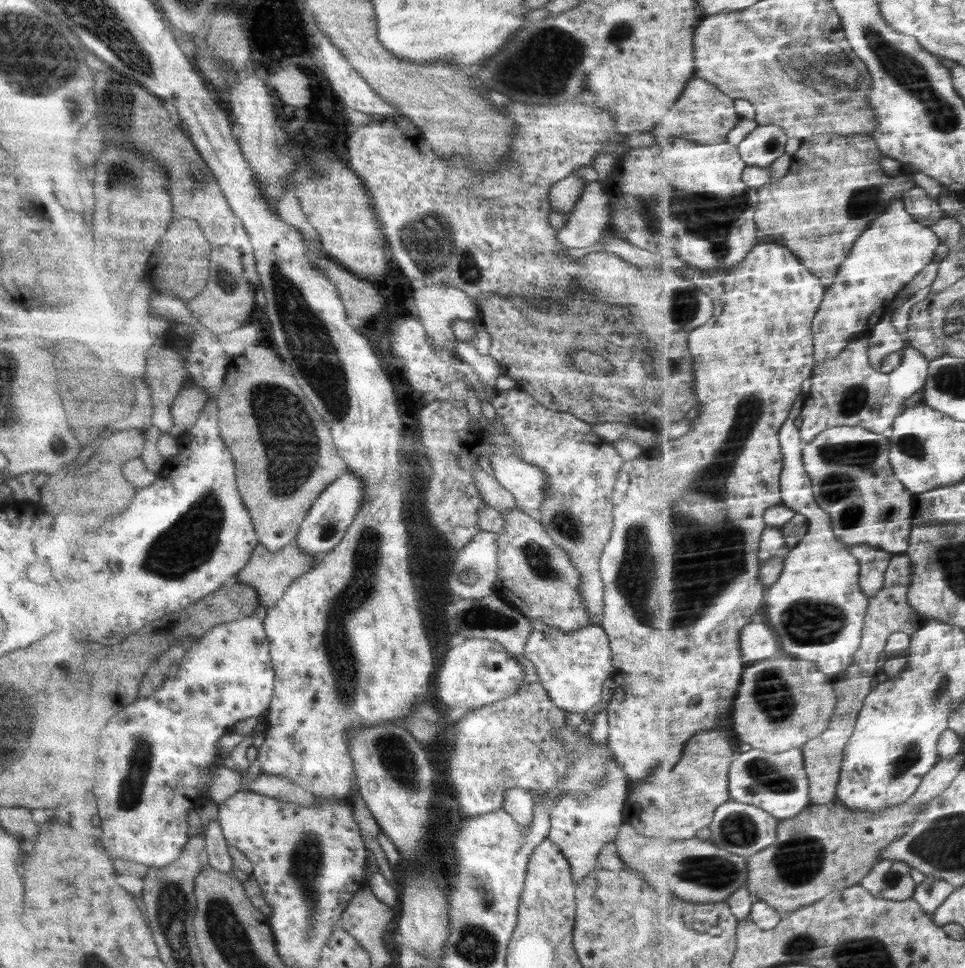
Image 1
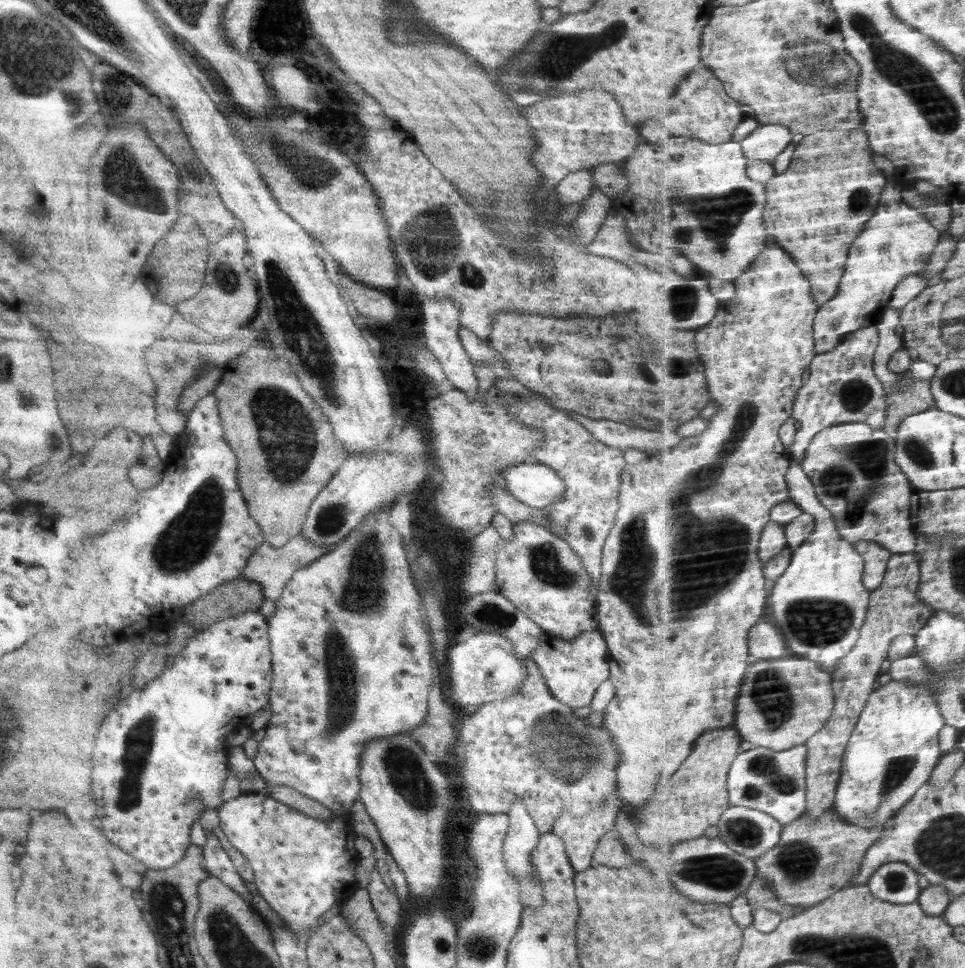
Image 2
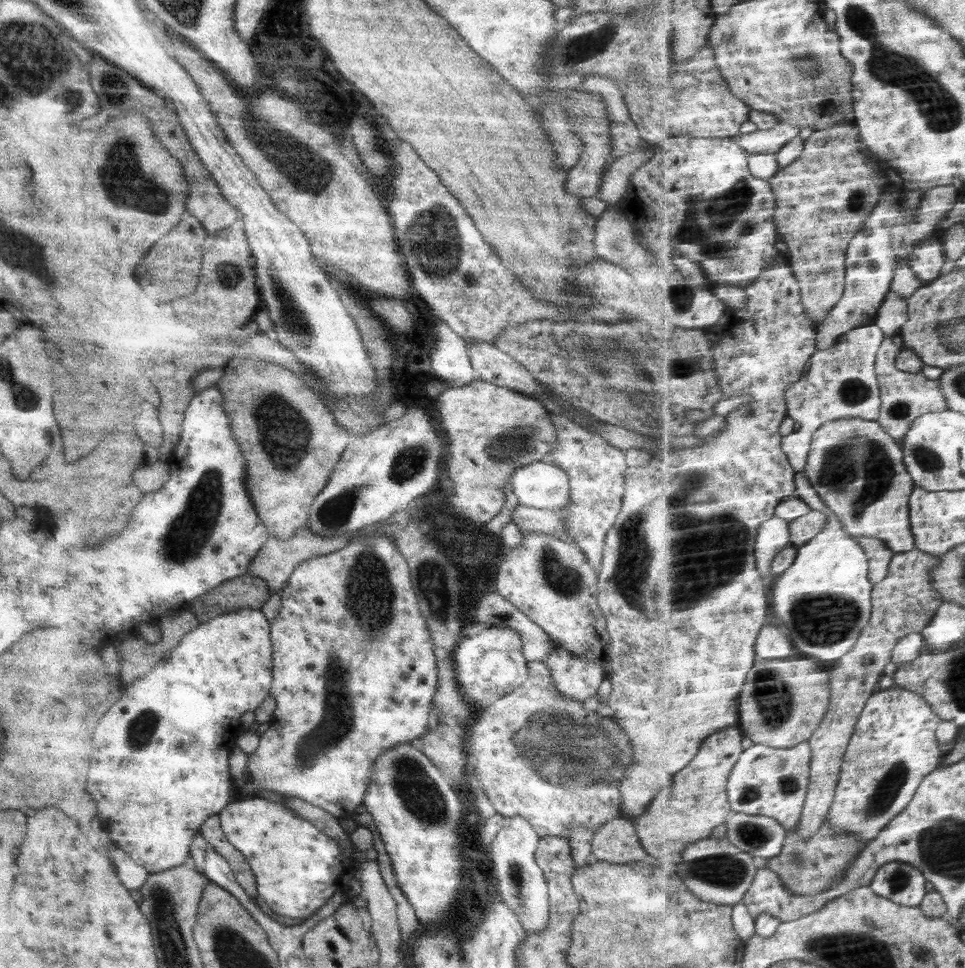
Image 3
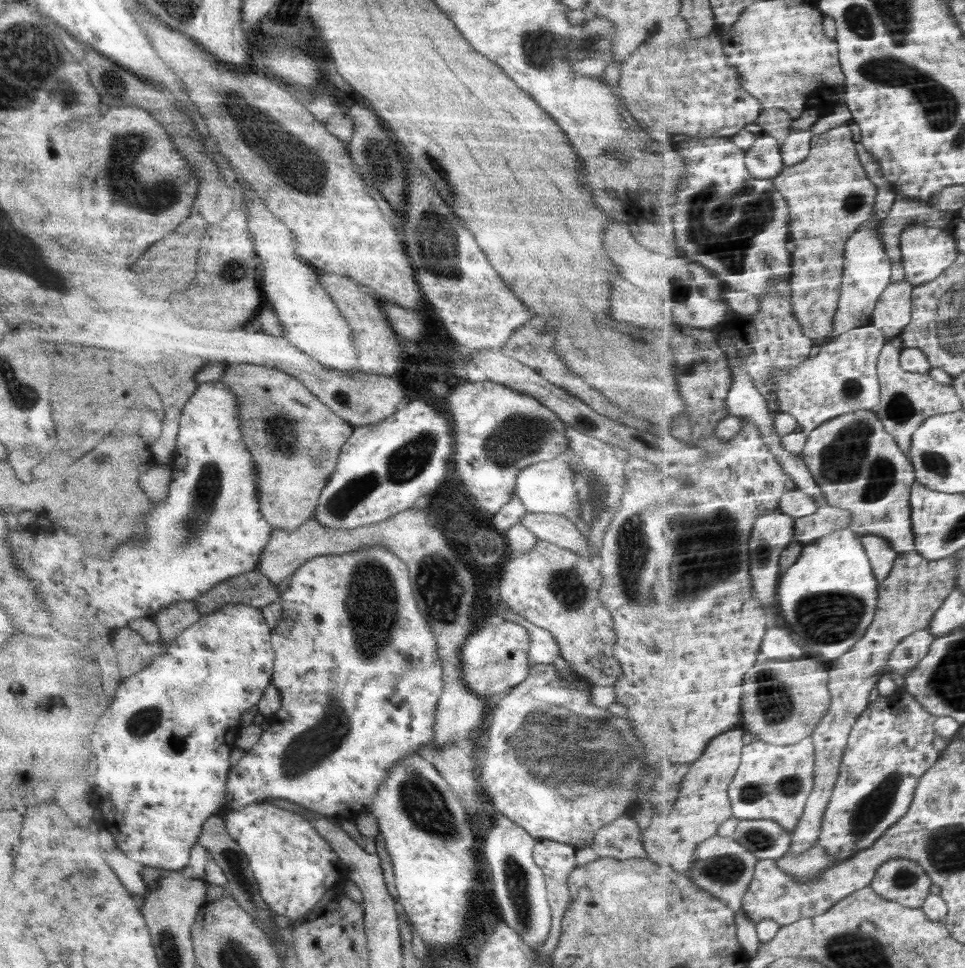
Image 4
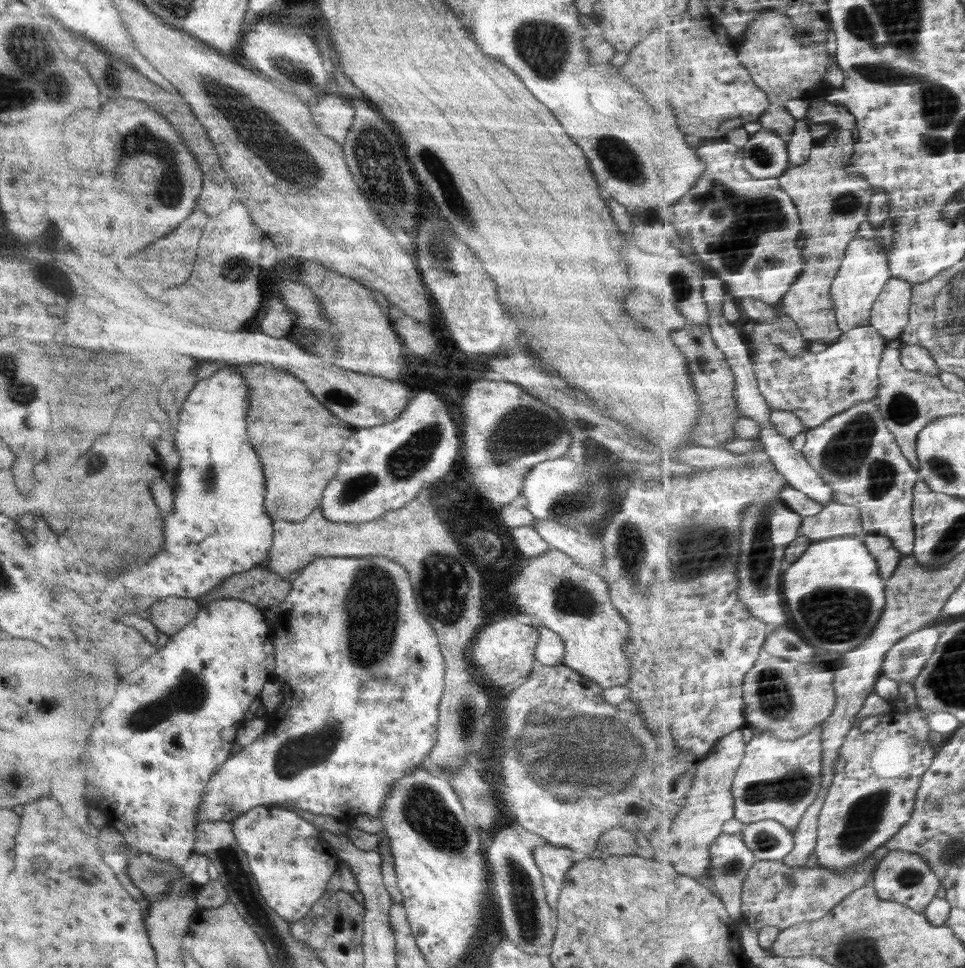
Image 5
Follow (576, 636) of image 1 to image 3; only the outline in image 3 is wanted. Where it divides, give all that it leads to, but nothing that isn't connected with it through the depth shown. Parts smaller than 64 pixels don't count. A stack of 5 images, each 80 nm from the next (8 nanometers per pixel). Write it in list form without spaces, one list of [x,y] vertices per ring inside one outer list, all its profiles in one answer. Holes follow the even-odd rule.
[[[553,642],[552,650],[543,658],[549,668],[555,689],[565,698],[584,702],[597,694],[598,686],[605,679],[600,659],[594,651],[573,655]]]

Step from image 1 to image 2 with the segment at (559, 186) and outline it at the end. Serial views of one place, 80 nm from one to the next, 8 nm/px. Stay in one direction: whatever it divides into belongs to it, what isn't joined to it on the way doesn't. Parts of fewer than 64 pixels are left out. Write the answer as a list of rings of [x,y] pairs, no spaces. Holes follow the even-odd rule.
[[[593,168],[581,172],[570,173],[553,188],[553,196],[562,205],[568,205],[586,198],[594,188]]]

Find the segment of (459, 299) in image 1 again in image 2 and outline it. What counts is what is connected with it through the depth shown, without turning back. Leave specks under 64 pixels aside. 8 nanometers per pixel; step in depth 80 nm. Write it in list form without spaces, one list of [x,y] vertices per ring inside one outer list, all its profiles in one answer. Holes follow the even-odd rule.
[[[442,298],[442,300],[434,300],[434,302],[421,301],[422,308],[422,332],[424,334],[422,340],[428,345],[428,348],[434,353],[434,356],[441,364],[442,372],[446,376],[446,380],[450,380],[456,389],[465,391],[469,398],[473,398],[477,394],[477,379],[474,368],[466,356],[465,348],[460,342],[459,318],[460,310],[454,304],[452,298]]]

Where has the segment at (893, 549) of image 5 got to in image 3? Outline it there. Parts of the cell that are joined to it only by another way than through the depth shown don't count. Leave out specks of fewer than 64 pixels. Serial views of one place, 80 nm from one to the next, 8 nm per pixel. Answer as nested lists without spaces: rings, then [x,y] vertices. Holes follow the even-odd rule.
[[[859,537],[858,539],[871,560],[870,580],[874,584],[880,585],[888,576],[893,558],[897,555],[897,552],[892,550],[887,542],[879,538]]]

